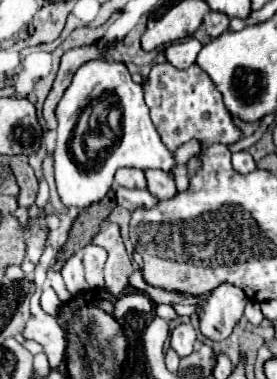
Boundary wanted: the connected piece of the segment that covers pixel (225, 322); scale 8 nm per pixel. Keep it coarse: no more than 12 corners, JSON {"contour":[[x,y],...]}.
{"contour":[[234,285],[216,287],[202,309],[200,333],[226,339],[248,297]]}

